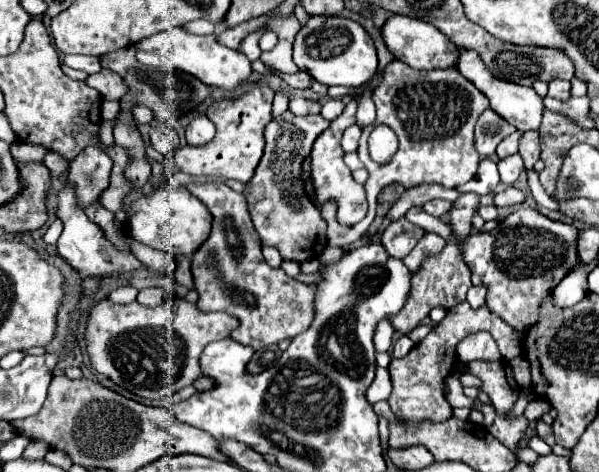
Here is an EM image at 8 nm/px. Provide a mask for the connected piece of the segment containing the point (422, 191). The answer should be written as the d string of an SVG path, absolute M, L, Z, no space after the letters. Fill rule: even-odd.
M425 184L419 185L419 187L413 187L413 189L407 189L399 201L389 209L389 213L385 215L387 221L397 221L399 217L405 215L407 209L411 209L413 205L417 207L423 207L427 201L433 199L444 199L450 202L454 202L460 193L455 189L446 189L438 184Z

